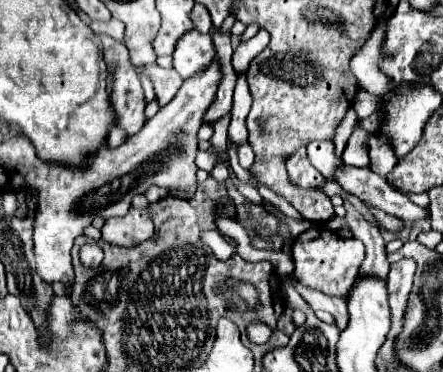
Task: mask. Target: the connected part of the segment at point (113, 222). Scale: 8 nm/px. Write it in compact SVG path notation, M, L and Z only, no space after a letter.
M132 208L122 218L110 218L102 226L102 240L116 246L136 246L154 234L152 212L148 208Z

